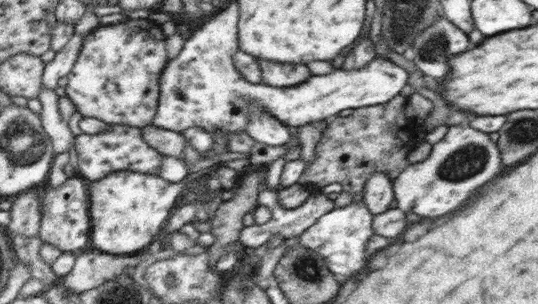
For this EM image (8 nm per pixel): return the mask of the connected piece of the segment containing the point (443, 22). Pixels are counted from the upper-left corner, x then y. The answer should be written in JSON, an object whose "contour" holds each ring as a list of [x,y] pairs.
{"contour":[[[437,17],[427,29],[419,31],[408,57],[425,77],[445,79],[449,75],[449,57],[463,53],[467,43],[465,33],[458,26],[445,17]]]}

